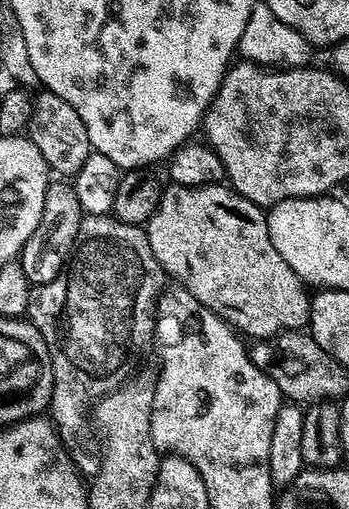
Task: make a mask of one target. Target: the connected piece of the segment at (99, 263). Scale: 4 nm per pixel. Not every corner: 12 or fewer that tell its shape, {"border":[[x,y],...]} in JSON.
{"border":[[87,214],[28,318],[63,443],[155,338],[168,276],[139,224]]}

